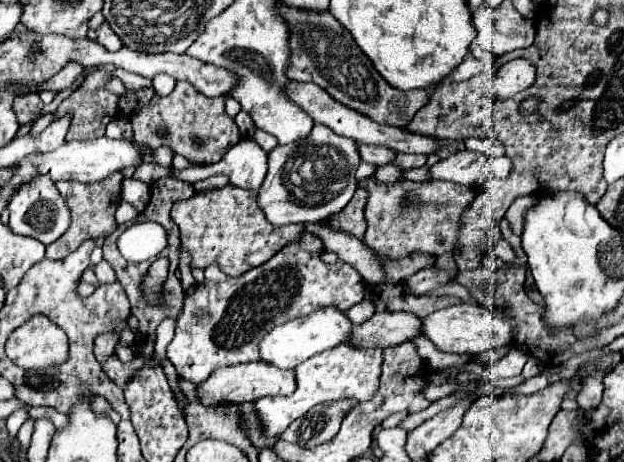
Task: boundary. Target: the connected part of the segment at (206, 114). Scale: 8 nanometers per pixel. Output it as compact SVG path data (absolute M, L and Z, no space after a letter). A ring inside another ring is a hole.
M177 82L169 96L155 94L149 104L145 104L141 110L137 110L137 114L133 114L131 124L139 142L147 142L151 146L161 146L161 142L165 142L165 146L182 154L187 160L191 160L191 164L197 166L219 162L225 152L243 138L235 120L225 114L225 98L207 98L189 82ZM161 130L167 130L165 138L159 136ZM193 136L201 138L199 148L193 146Z

